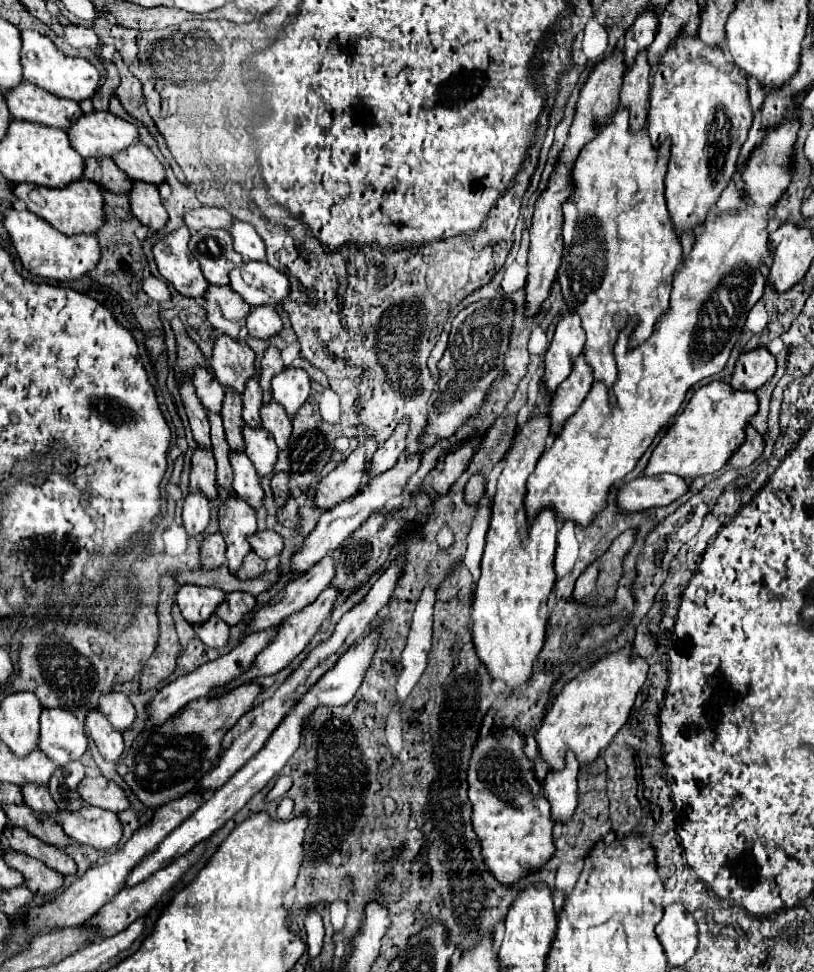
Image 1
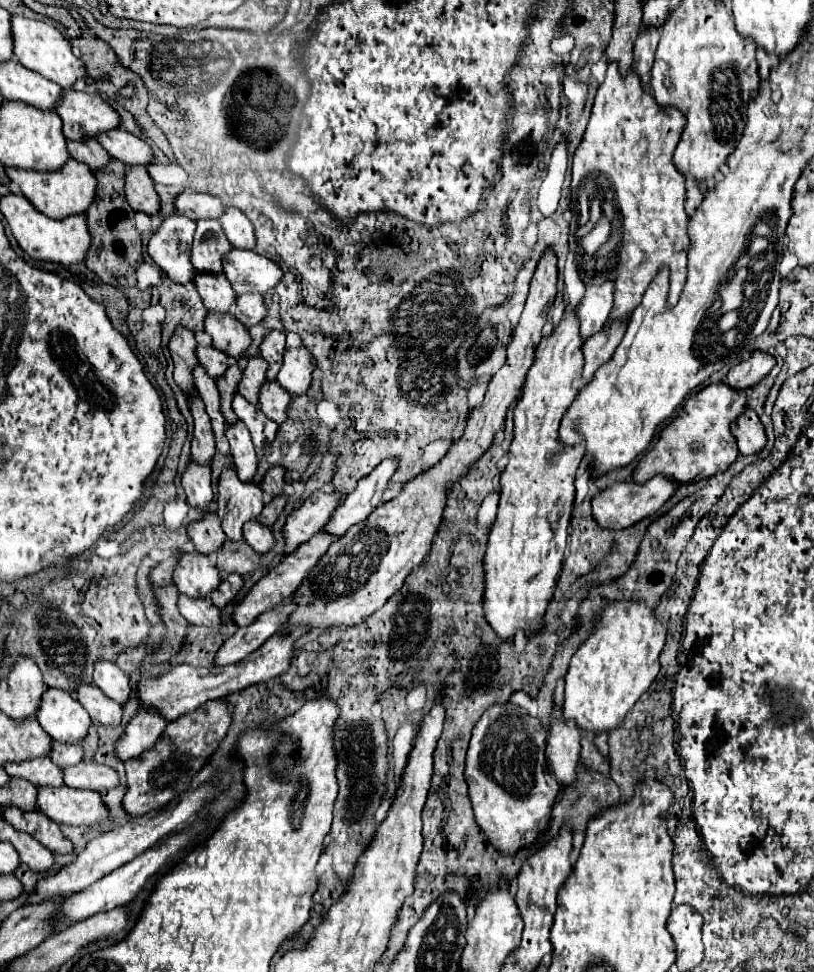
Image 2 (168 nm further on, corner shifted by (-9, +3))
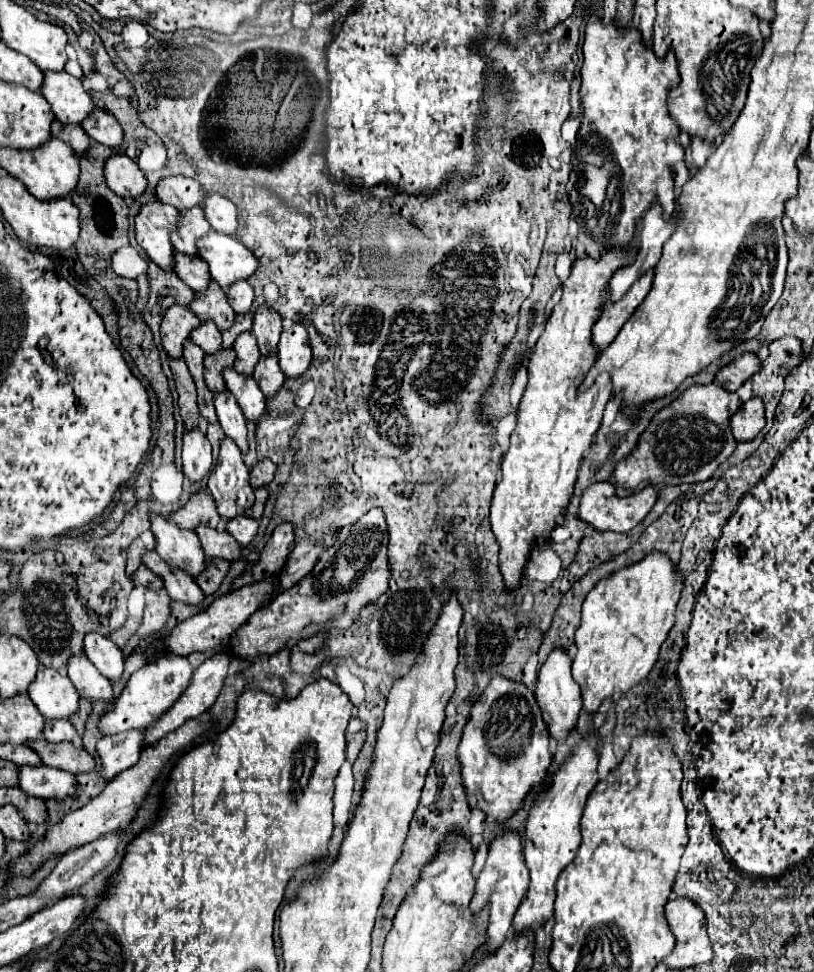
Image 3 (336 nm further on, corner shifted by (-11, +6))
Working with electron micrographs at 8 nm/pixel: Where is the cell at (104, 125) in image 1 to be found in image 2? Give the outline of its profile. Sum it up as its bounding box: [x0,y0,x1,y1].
[54,89,120,141]

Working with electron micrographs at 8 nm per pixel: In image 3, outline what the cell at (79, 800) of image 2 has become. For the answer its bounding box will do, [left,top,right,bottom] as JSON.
[20,766,78,802]

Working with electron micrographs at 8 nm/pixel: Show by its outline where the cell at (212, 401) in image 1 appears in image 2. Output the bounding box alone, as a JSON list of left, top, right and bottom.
[196,345,228,379]

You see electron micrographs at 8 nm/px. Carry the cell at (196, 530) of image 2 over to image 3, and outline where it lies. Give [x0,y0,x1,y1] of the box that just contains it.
[170,492,220,530]

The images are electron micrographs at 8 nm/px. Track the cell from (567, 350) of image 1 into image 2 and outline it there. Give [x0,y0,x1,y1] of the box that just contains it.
[578,281,614,339]

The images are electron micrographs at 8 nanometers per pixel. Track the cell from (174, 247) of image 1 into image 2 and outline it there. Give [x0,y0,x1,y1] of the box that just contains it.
[148,213,196,283]

